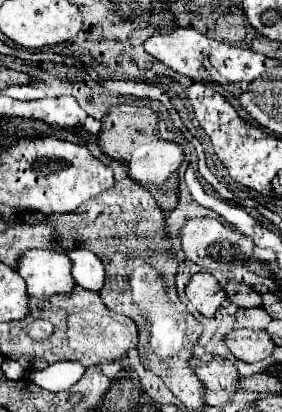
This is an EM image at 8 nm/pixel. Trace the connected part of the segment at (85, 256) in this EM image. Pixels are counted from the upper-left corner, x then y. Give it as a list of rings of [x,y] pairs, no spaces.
[[[69,250],[67,252],[69,260],[71,260],[71,276],[75,280],[75,284],[99,292],[103,288],[103,280],[105,280],[105,270],[101,260],[89,252],[89,250]]]

